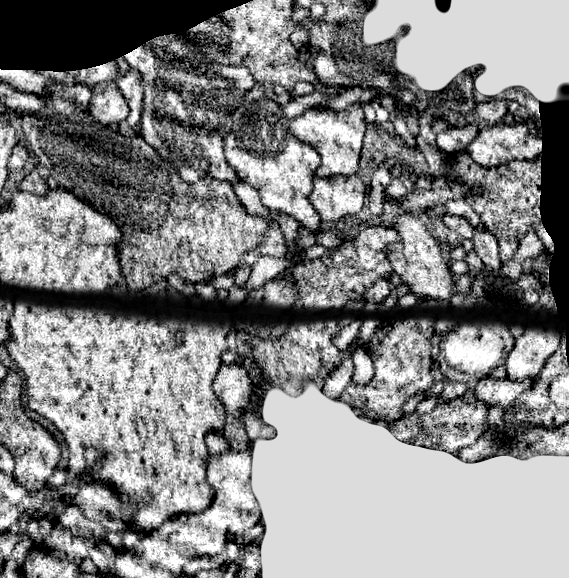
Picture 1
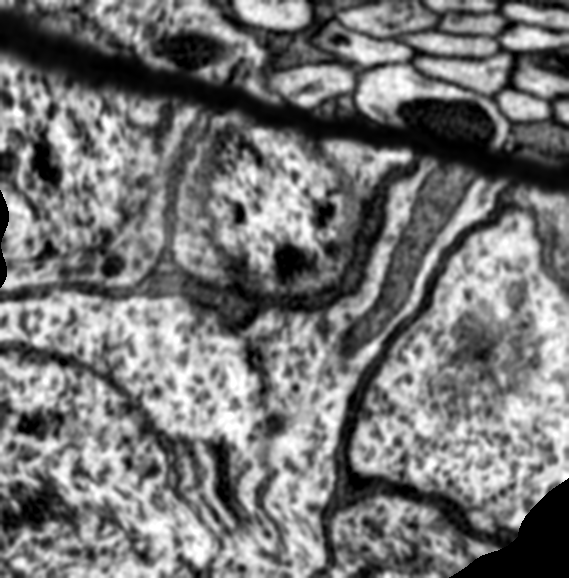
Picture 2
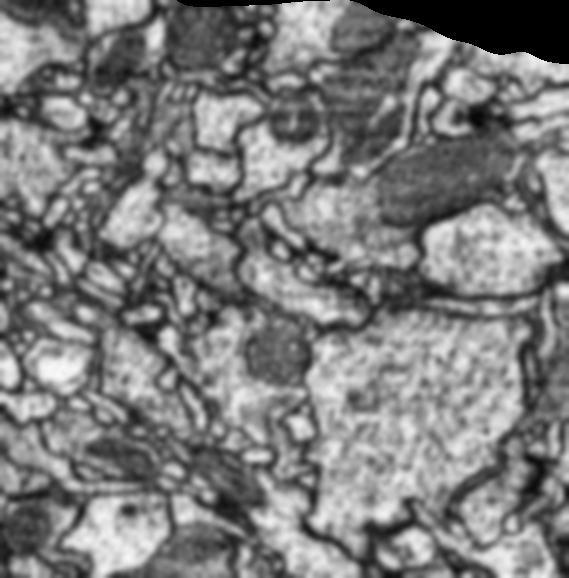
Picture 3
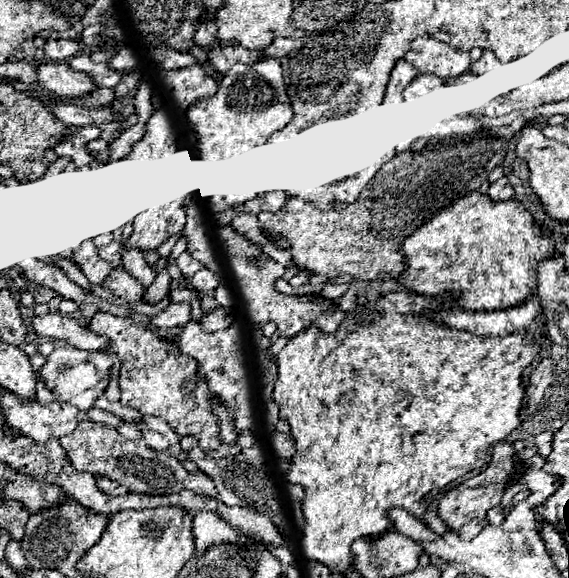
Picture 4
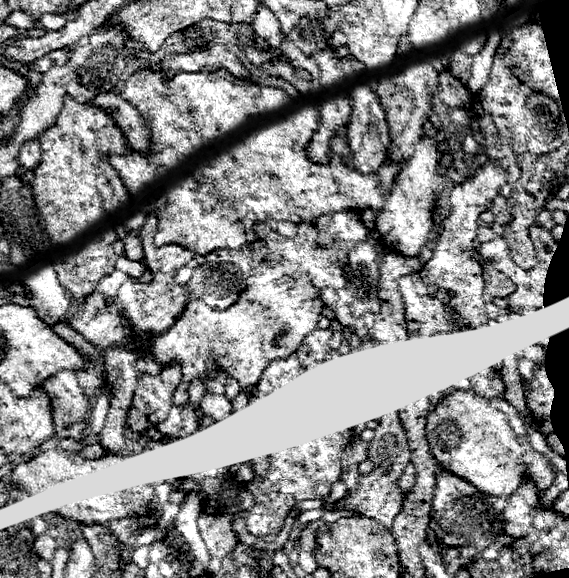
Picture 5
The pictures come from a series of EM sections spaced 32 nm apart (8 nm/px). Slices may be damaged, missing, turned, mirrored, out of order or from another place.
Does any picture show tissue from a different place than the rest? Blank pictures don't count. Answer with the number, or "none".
2

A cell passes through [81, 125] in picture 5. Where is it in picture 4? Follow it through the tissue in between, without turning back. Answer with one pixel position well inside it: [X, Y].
[477, 251]

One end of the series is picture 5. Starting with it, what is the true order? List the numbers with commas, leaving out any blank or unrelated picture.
5, 4, 3, 1

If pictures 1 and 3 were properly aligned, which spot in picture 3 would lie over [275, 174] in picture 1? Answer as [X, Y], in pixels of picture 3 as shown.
[276, 158]

